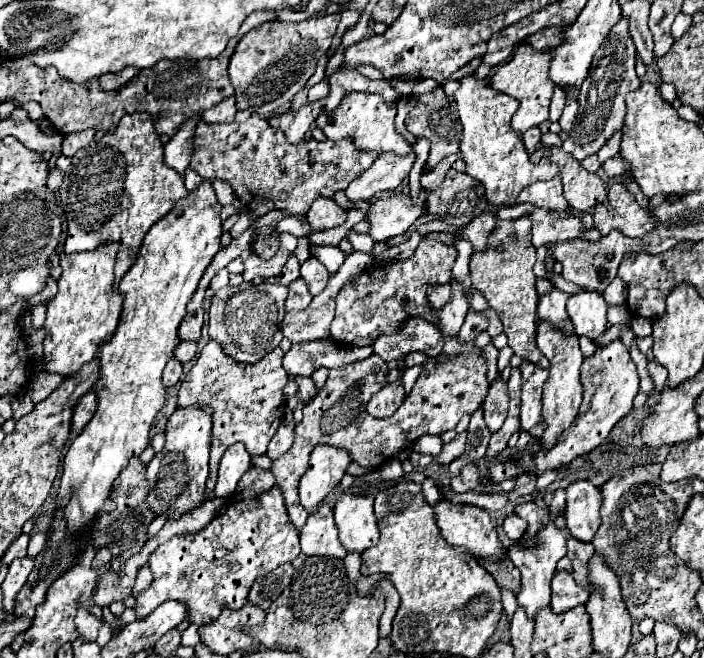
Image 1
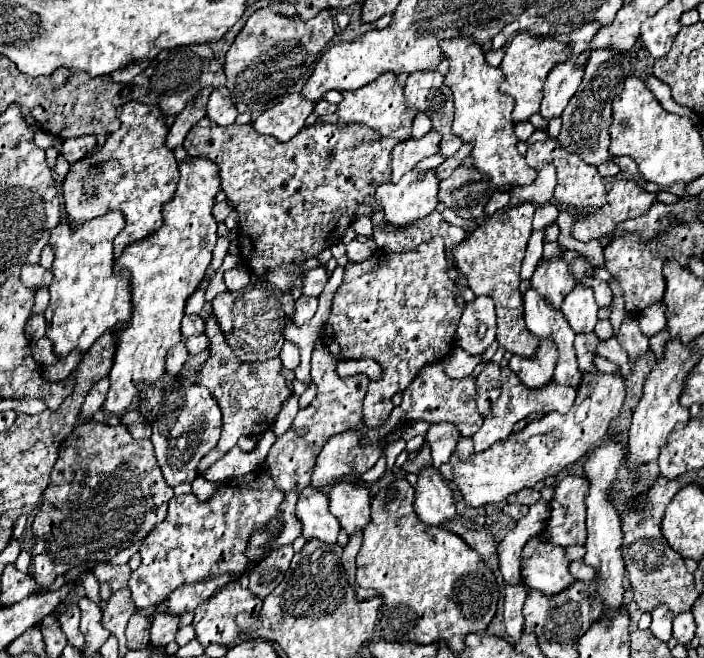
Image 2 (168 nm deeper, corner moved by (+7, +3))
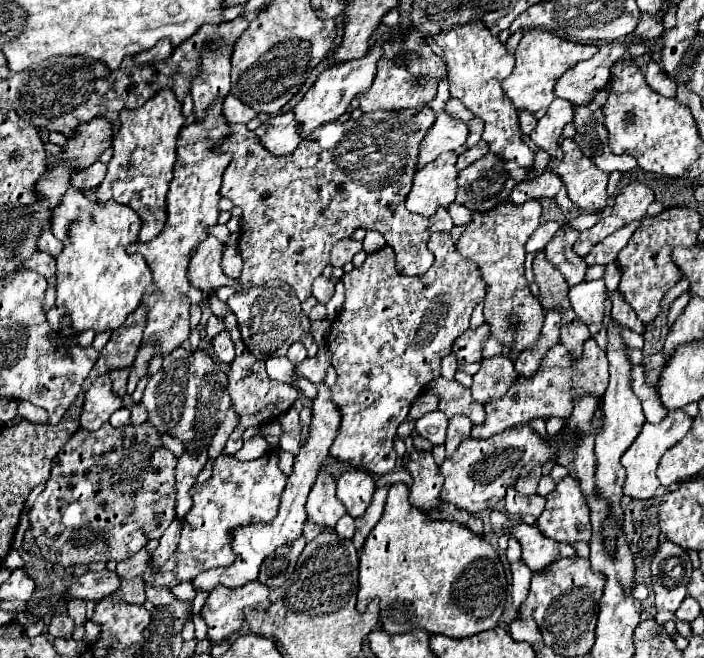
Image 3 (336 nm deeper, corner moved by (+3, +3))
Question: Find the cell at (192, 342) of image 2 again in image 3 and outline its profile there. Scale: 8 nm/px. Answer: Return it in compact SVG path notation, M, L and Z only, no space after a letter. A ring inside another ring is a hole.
M226 331L218 333L218 335L210 341L210 347L212 347L212 353L214 353L220 361L224 361L224 363L230 363L230 361L232 361L232 357L234 357L234 345L232 345L232 341L230 341L230 337L228 337Z

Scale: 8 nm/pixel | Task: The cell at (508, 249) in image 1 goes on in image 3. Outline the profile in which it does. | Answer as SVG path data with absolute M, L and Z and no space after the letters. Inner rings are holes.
M528 201L522 205L502 203L488 213L474 213L472 223L464 229L460 241L456 243L458 253L478 265L482 279L486 283L484 297L484 317L492 329L492 337L498 339L504 347L514 353L530 349L538 337L544 323L544 309L528 289L524 277L524 259L526 259L526 241L540 225L542 207L538 201ZM512 315L518 317L518 323L512 327Z

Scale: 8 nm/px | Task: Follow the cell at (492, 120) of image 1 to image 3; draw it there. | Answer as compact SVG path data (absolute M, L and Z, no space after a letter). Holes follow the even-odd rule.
M478 23L444 29L440 35L434 37L434 41L444 49L450 95L460 99L468 111L472 111L476 117L484 121L482 141L488 143L490 153L502 159L516 161L522 169L532 169L534 153L524 145L518 127L516 107L512 105L512 101L508 101L508 97L504 97L504 91L500 87L504 77L508 77L514 69L514 55L506 51L506 47L498 41L498 37L492 37L490 31Z

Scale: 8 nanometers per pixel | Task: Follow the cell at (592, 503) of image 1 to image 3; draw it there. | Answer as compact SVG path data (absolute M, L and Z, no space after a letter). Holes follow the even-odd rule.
M564 477L546 497L546 509L538 519L538 529L544 537L568 545L590 541L590 509L576 477Z

